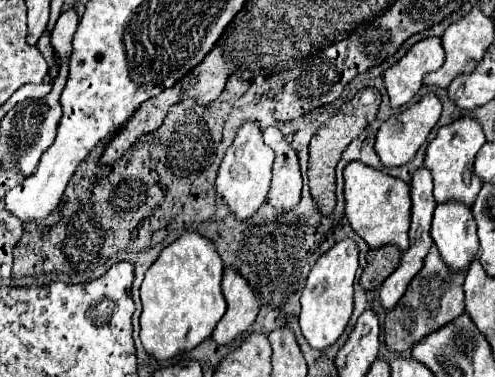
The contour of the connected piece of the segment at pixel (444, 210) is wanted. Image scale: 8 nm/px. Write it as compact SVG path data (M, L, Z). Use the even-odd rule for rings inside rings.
M459 200L437 204L431 222L431 238L445 264L455 272L467 268L479 254L475 218L471 208L467 208L467 204L459 204Z

